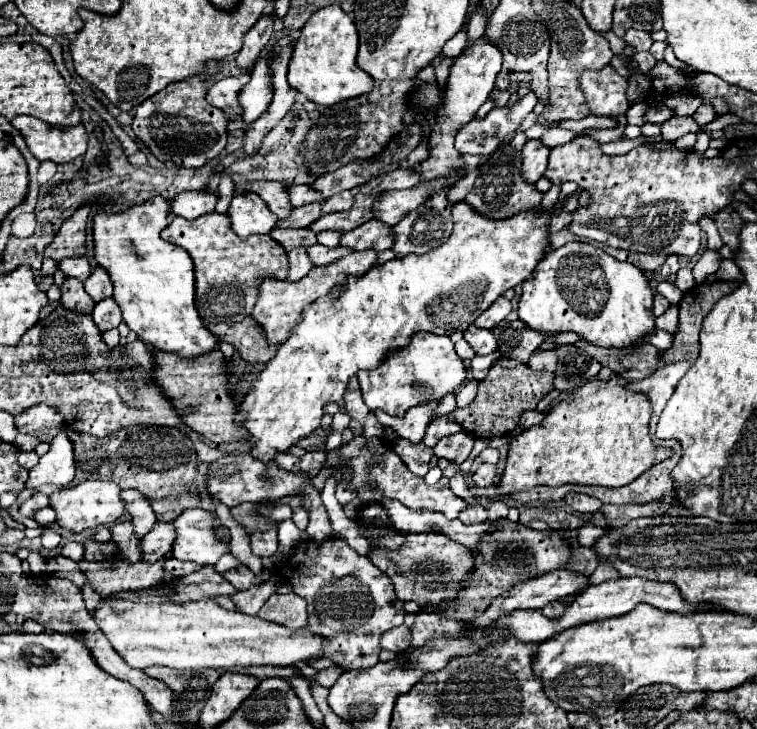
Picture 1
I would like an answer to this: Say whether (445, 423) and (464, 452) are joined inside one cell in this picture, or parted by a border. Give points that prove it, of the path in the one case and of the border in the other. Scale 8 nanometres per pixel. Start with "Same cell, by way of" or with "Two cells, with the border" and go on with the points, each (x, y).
Two cells, with the border (432, 449), (442, 438), (445, 438), (447, 435), (463, 431)

